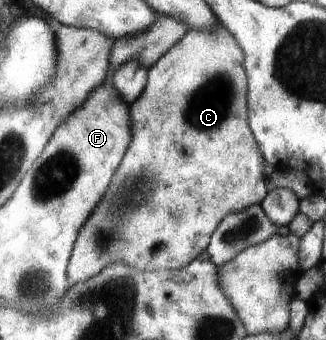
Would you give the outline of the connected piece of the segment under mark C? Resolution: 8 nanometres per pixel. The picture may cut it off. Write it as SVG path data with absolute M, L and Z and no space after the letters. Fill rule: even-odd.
M219 21L212 29L198 29L188 31L160 60L157 60L150 68L147 76L147 85L144 92L132 104L130 104L131 112L131 131L134 138L129 146L128 152L125 154L124 160L114 176L109 190L106 192L103 200L98 204L97 208L92 212L91 216L86 220L84 226L80 228L78 236L72 246L70 258L66 266L66 276L68 282L81 283L89 278L95 277L106 265L123 262L131 267L136 267L143 270L162 270L175 271L184 269L186 265L194 261L205 248L208 246L212 233L216 230L220 221L227 215L233 212L238 212L247 206L253 204L261 204L268 196L267 182L264 175L265 158L261 153L257 139L250 128L249 122L249 105L248 105L248 82L247 72L243 61L245 60L245 52L239 42L234 38L234 35L227 30ZM128 181L133 182L133 190L126 191L125 184ZM122 198L128 198L130 204L130 214L126 212L126 206L122 206Z

